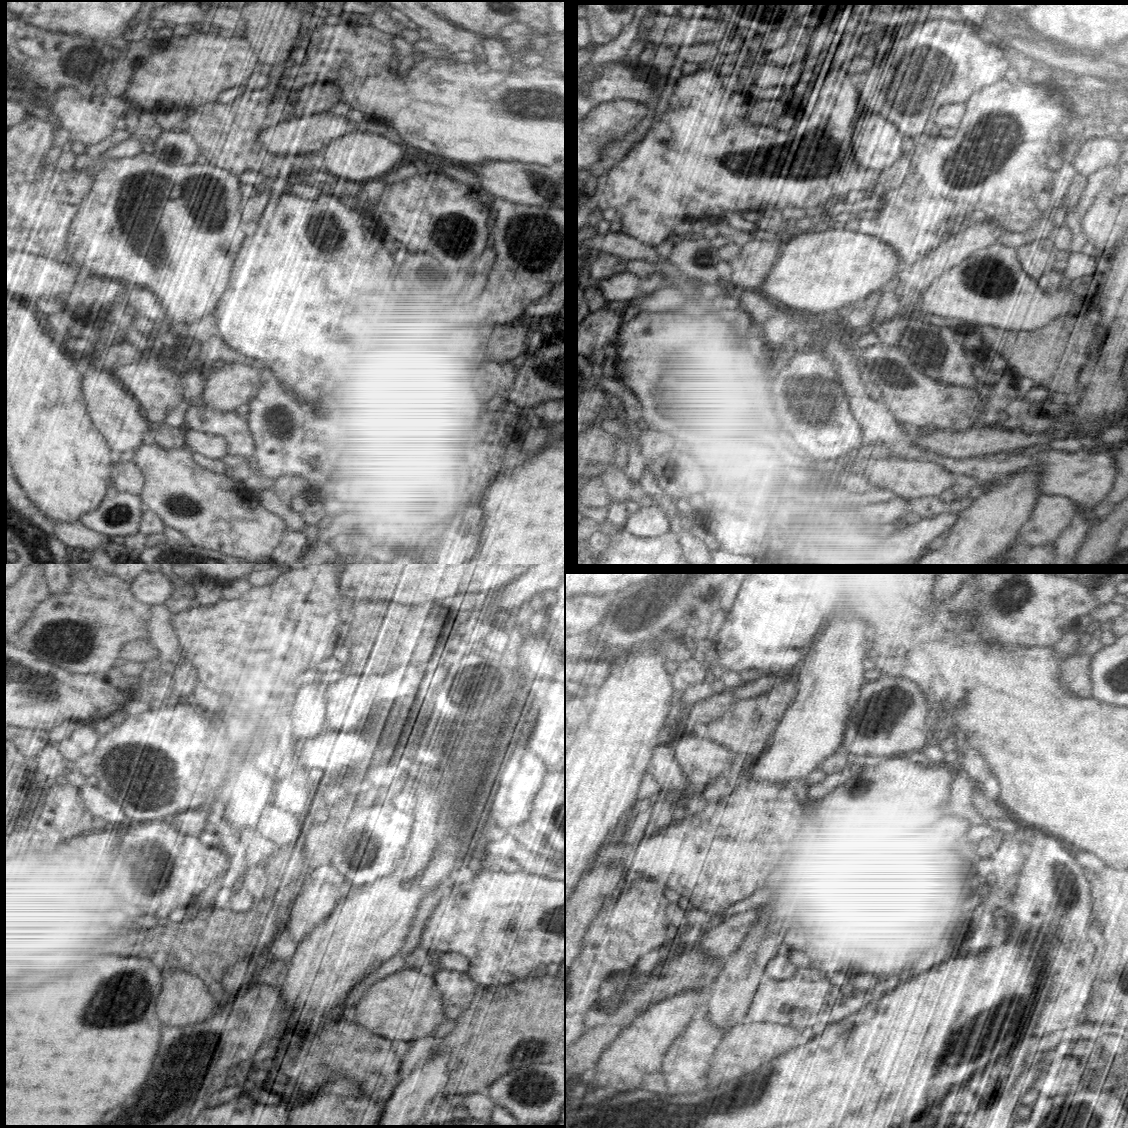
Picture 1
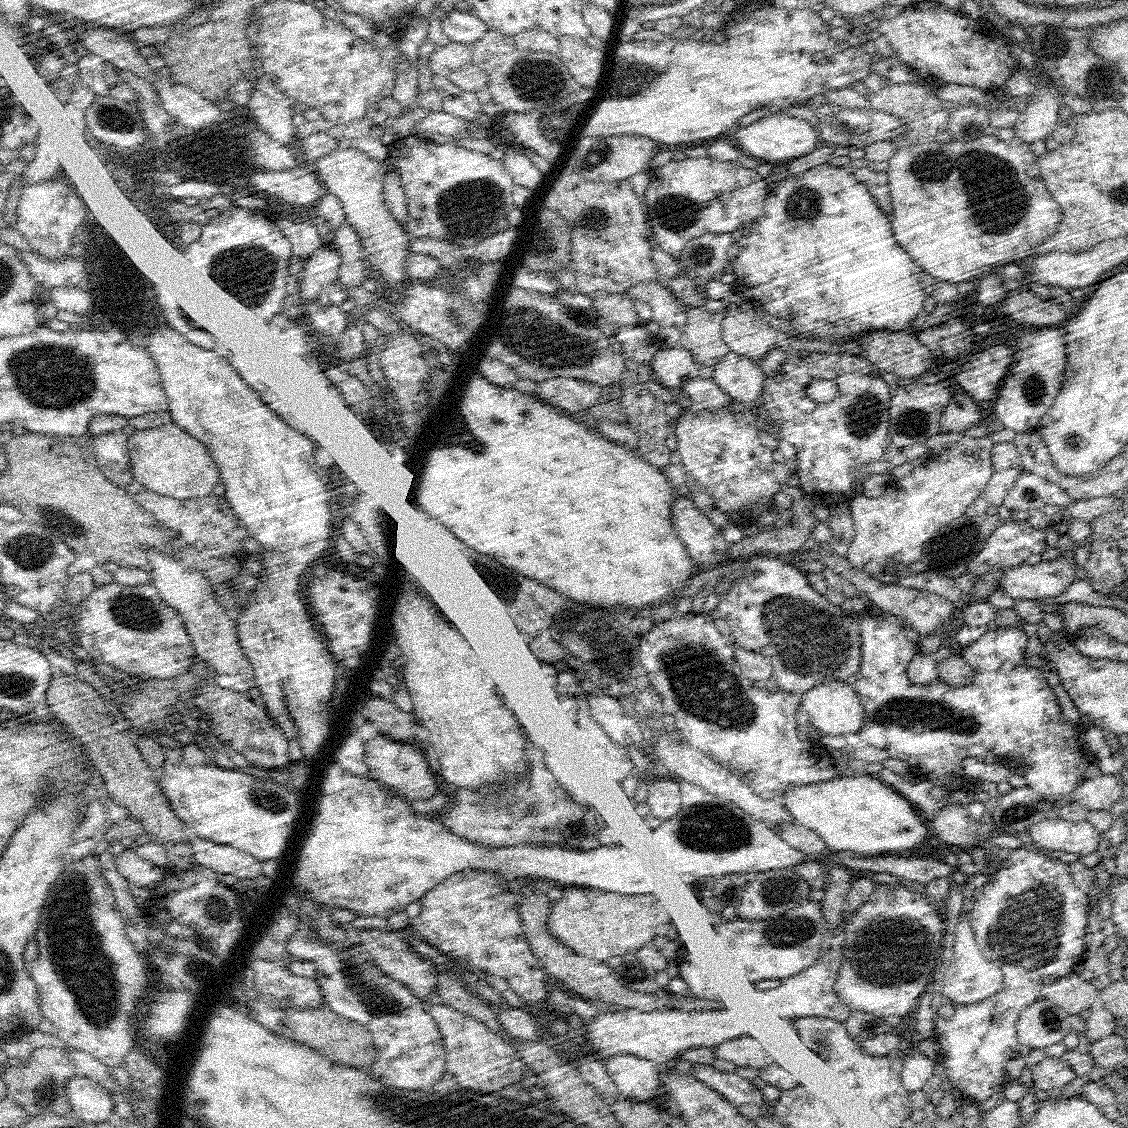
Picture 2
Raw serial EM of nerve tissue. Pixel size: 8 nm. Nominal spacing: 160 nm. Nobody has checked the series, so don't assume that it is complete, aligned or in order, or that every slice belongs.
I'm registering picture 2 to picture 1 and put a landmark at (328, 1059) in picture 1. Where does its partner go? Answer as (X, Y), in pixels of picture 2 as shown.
(243, 518)

